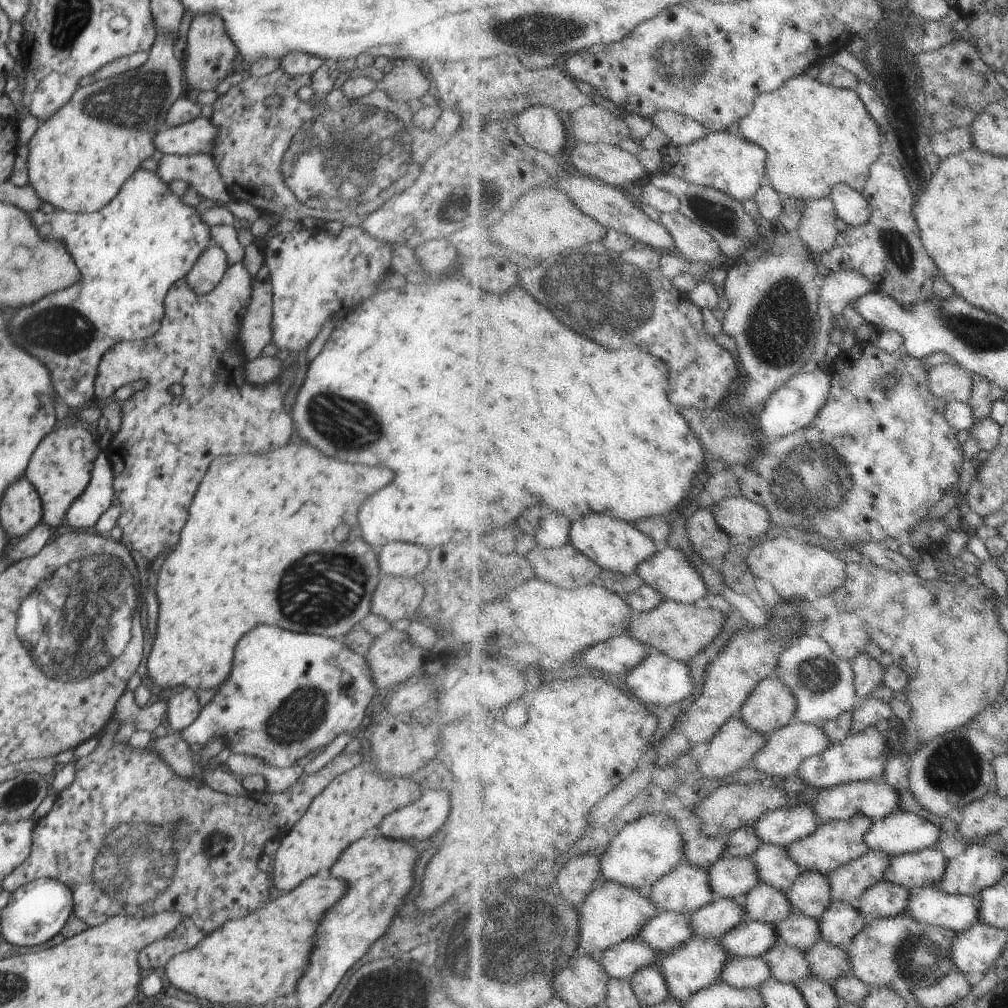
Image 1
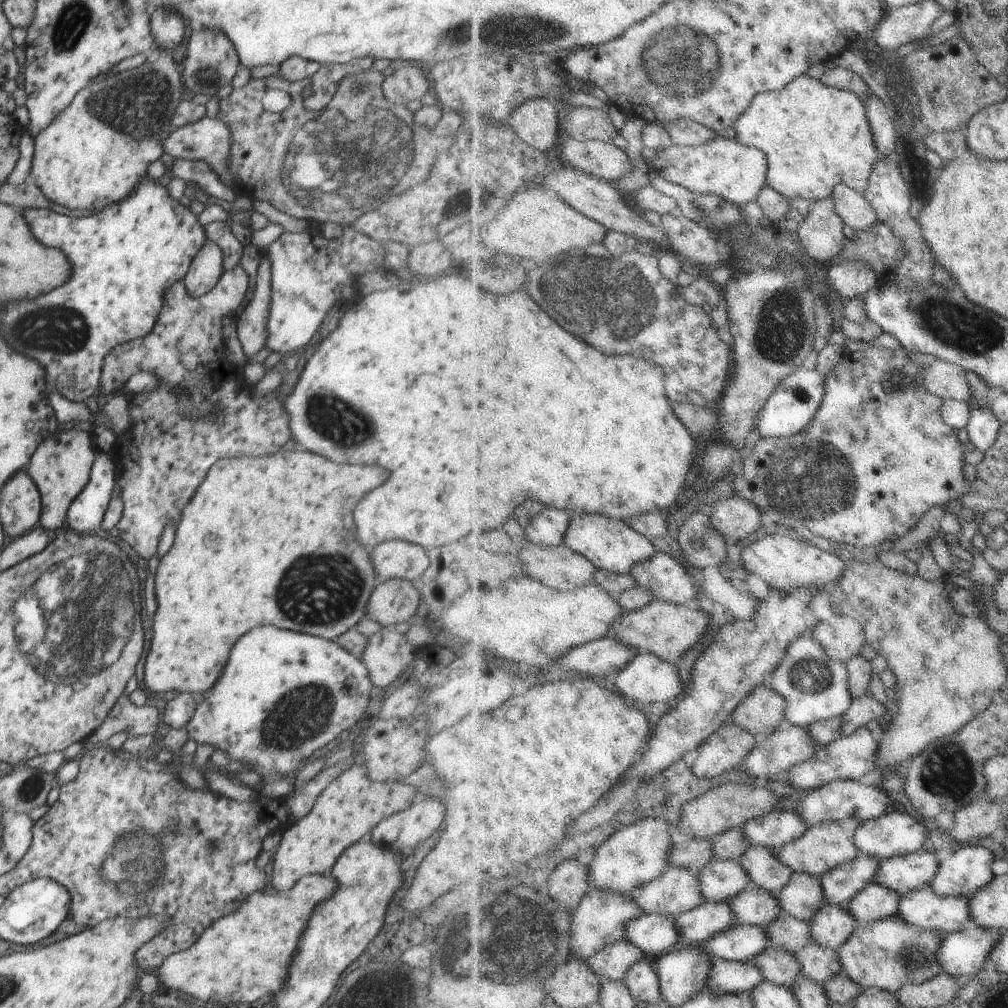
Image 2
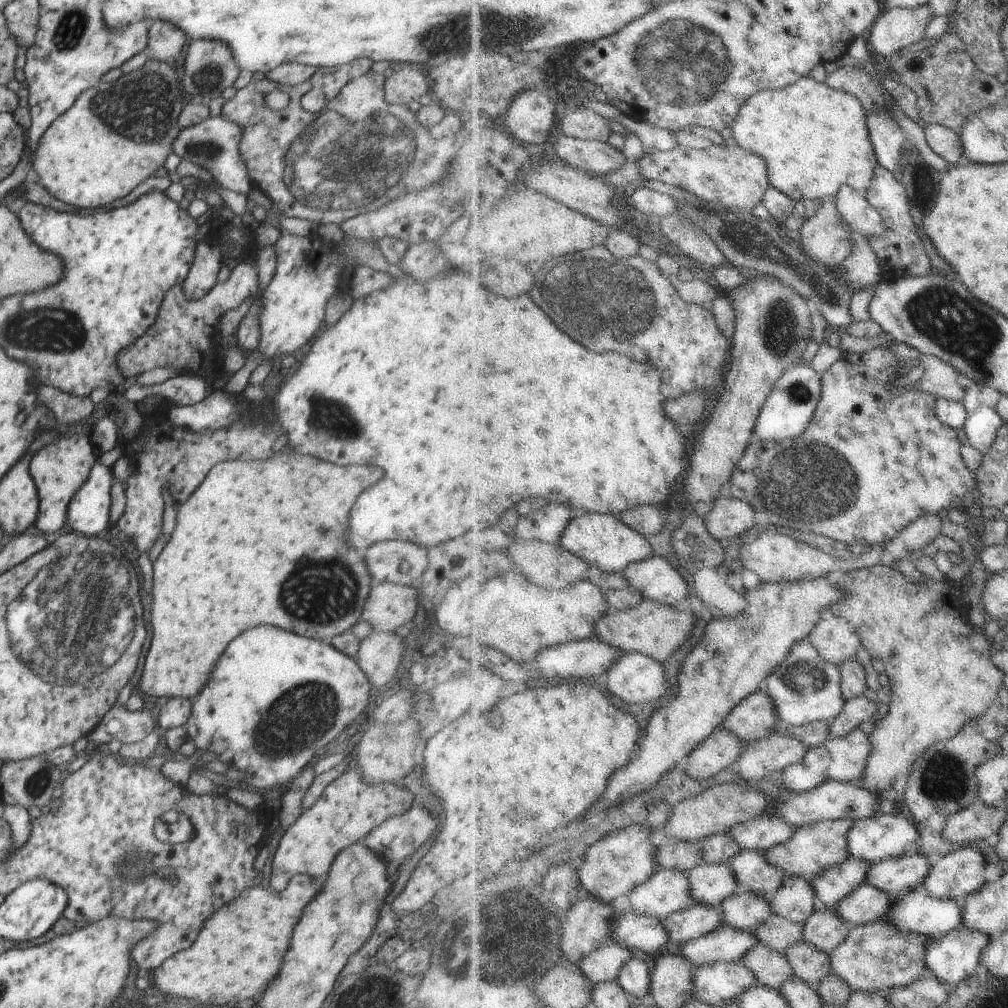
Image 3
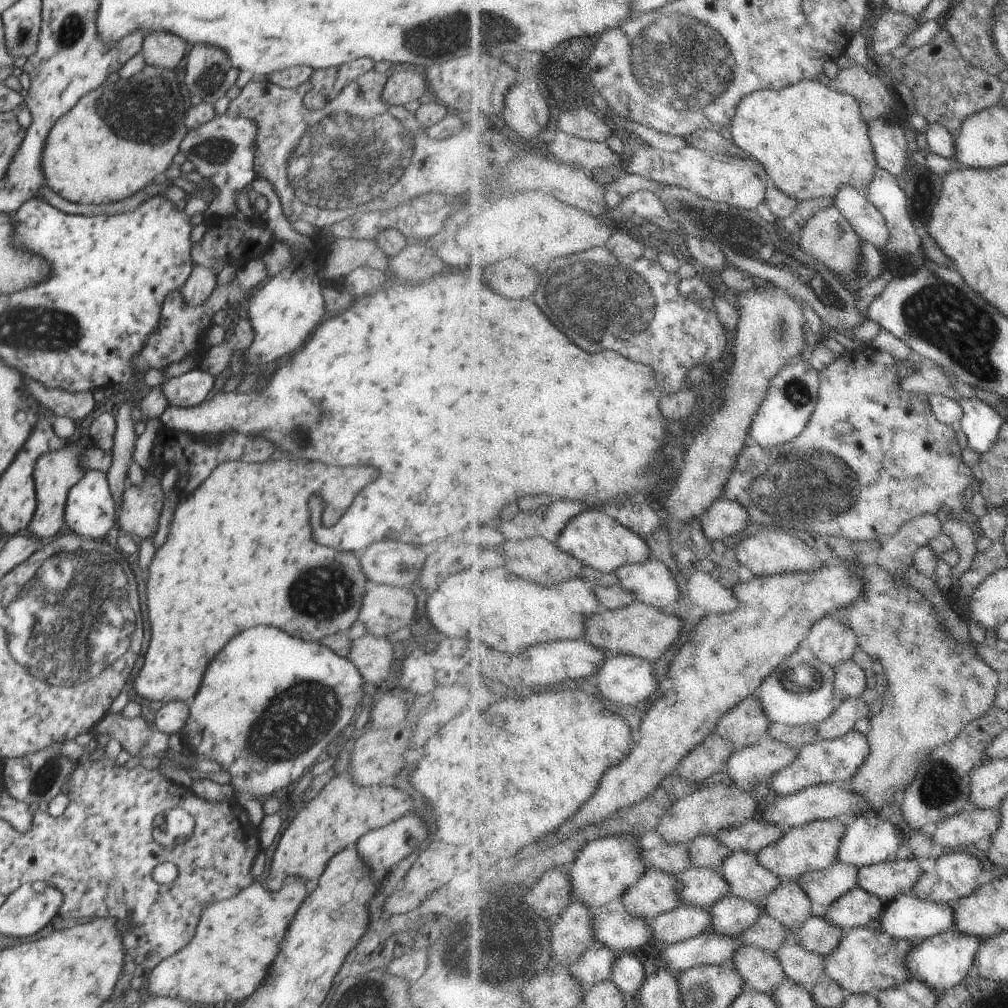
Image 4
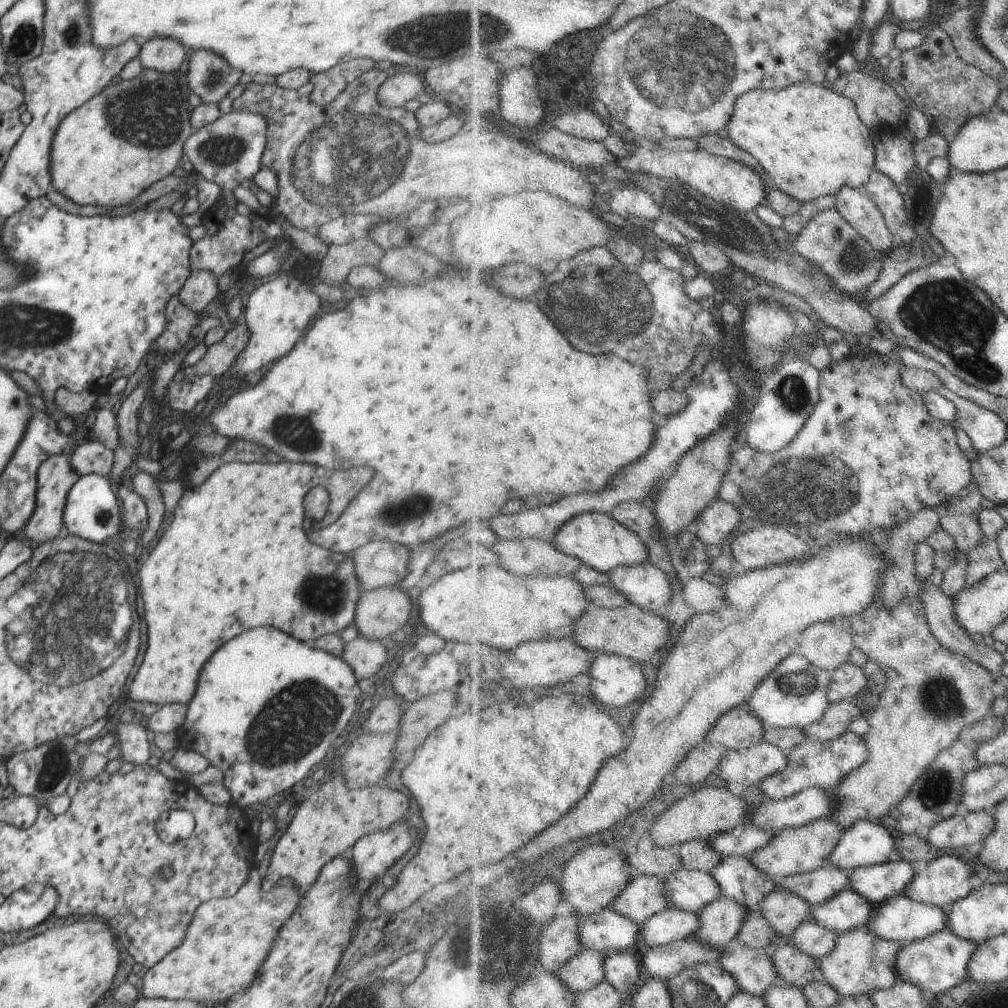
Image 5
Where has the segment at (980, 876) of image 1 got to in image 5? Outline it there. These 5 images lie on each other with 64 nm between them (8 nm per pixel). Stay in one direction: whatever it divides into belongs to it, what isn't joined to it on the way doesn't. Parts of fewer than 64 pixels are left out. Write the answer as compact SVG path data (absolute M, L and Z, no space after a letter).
M964 852L949 853L930 861L926 870L917 874L906 895L914 900L938 905L948 914L954 903L970 894L972 866L966 864Z

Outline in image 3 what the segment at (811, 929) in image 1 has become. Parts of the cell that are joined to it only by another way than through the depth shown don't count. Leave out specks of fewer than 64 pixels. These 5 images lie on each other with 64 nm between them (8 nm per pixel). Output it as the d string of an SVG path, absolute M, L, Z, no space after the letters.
M773 913L766 924L757 928L758 938L762 945L770 946L785 954L790 948L806 943L804 938L806 925Z

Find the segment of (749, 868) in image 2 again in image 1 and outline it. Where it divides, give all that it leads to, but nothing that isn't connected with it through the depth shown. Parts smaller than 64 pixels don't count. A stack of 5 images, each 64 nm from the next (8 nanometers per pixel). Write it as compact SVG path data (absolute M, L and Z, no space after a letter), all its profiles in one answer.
M767 844L753 858L762 872L762 883L774 884L776 888L787 891L804 874L802 864L790 856L790 847Z

